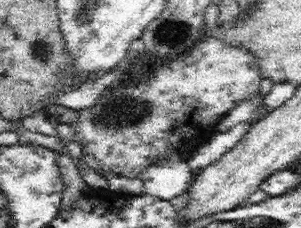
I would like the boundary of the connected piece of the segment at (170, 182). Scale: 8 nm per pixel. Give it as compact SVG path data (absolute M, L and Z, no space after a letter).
M187 164L153 165L143 177L144 192L165 198L167 201L190 191L195 173Z

